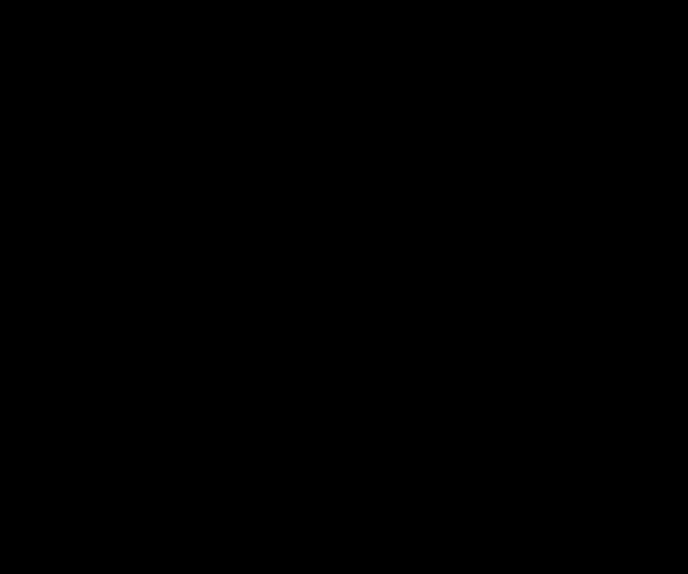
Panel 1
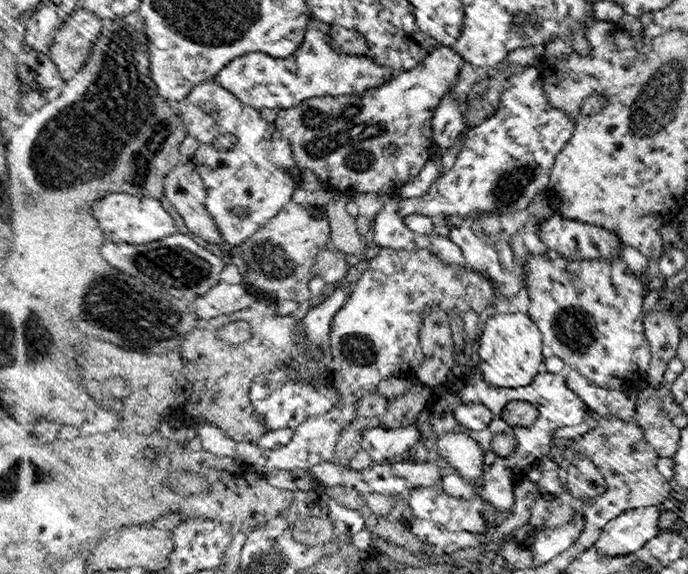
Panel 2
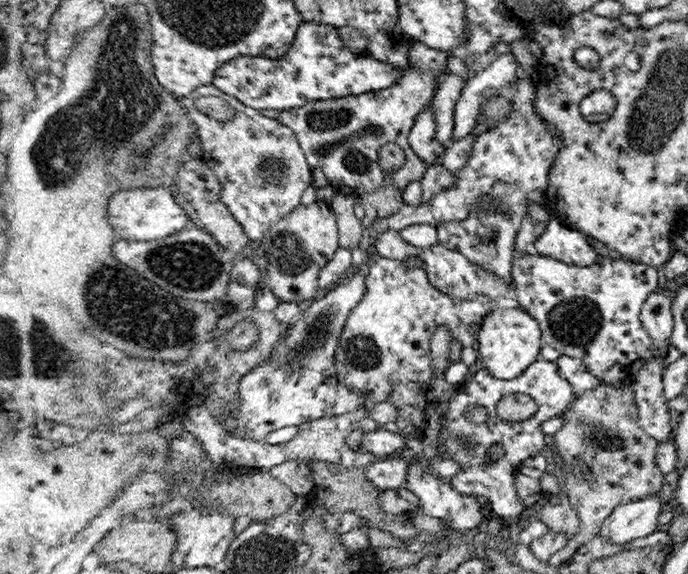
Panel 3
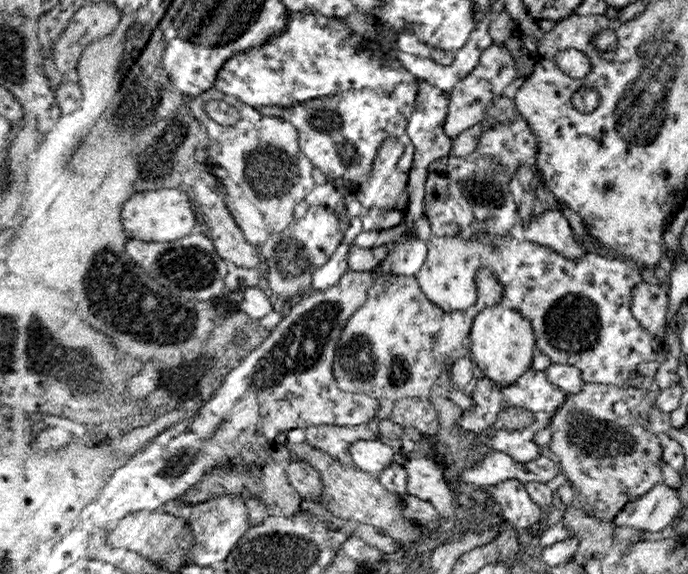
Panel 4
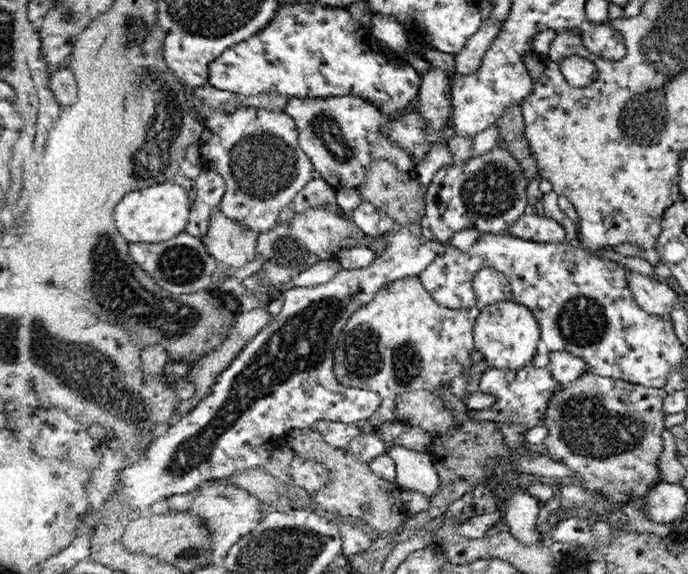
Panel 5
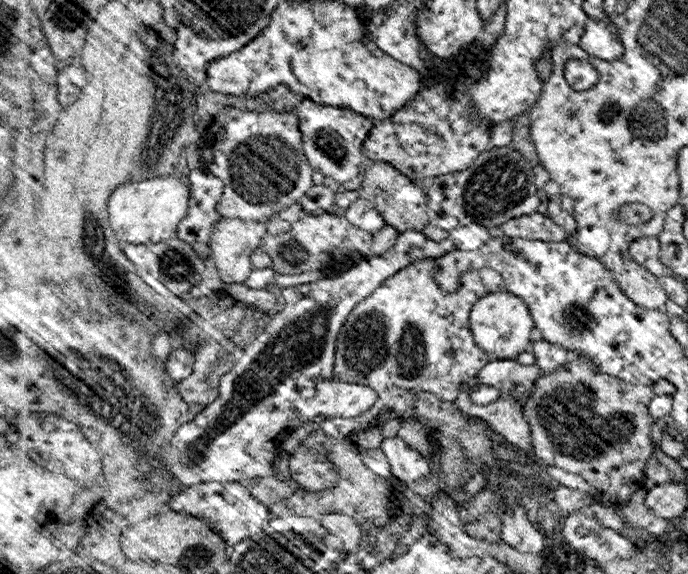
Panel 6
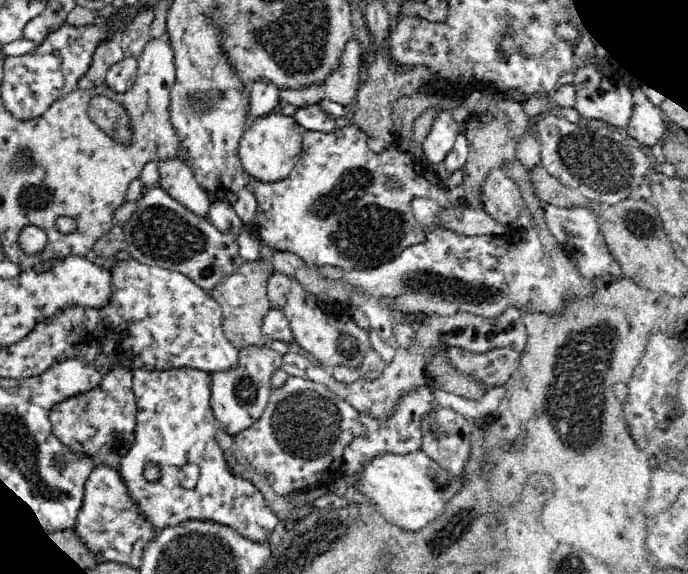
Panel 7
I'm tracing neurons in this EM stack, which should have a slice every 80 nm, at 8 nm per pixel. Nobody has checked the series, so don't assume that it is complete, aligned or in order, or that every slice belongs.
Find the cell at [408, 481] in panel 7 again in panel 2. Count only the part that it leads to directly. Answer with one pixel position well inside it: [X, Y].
[133, 219]

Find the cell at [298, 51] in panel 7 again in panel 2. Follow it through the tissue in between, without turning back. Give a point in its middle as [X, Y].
[617, 445]

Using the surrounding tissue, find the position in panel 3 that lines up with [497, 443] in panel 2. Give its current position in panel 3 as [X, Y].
[500, 438]

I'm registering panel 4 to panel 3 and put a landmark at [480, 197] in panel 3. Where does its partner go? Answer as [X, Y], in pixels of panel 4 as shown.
[477, 183]

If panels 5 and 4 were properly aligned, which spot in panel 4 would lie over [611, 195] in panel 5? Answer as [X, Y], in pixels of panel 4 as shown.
[610, 195]

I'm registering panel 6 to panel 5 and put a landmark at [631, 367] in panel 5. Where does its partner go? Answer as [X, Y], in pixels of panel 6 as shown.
[619, 367]

